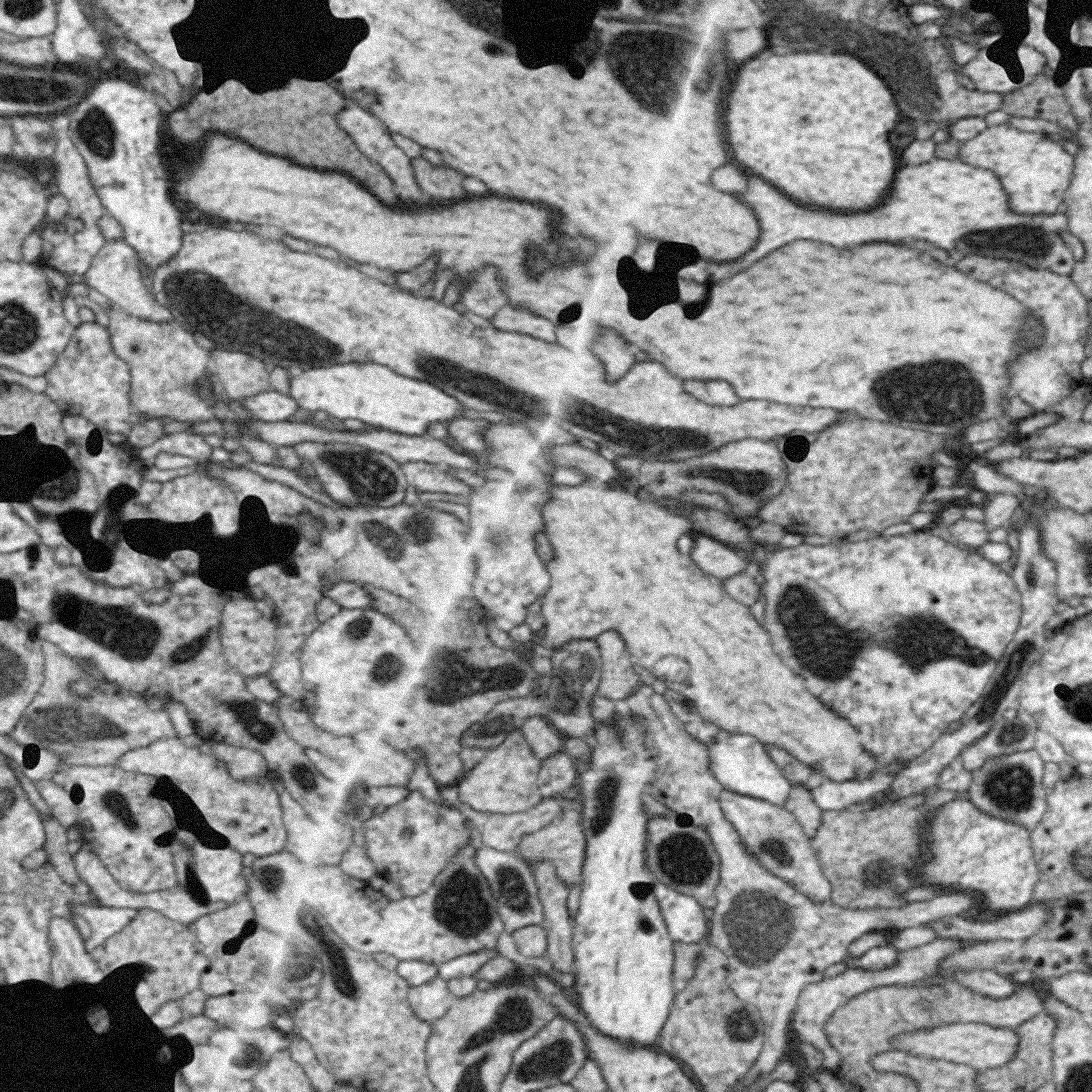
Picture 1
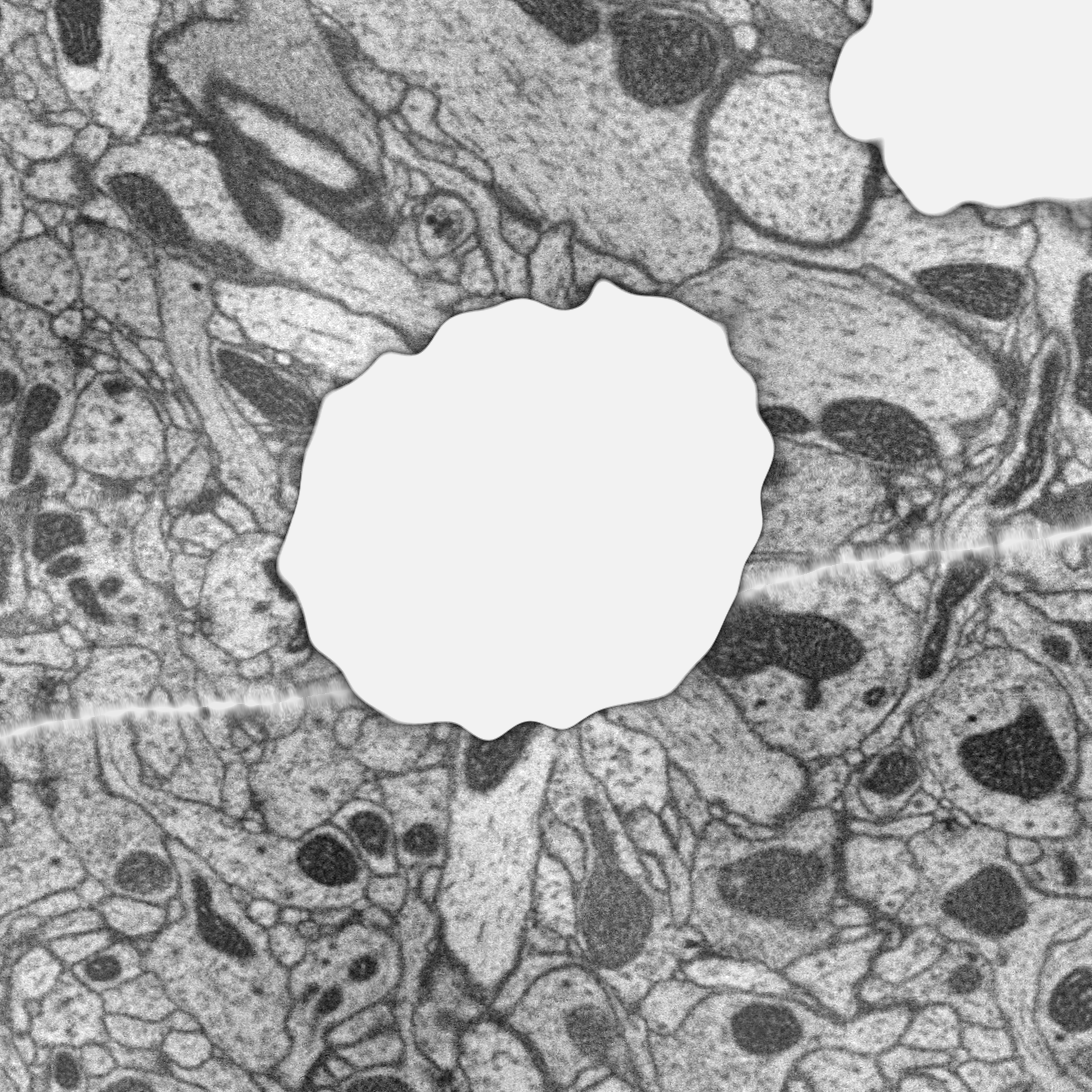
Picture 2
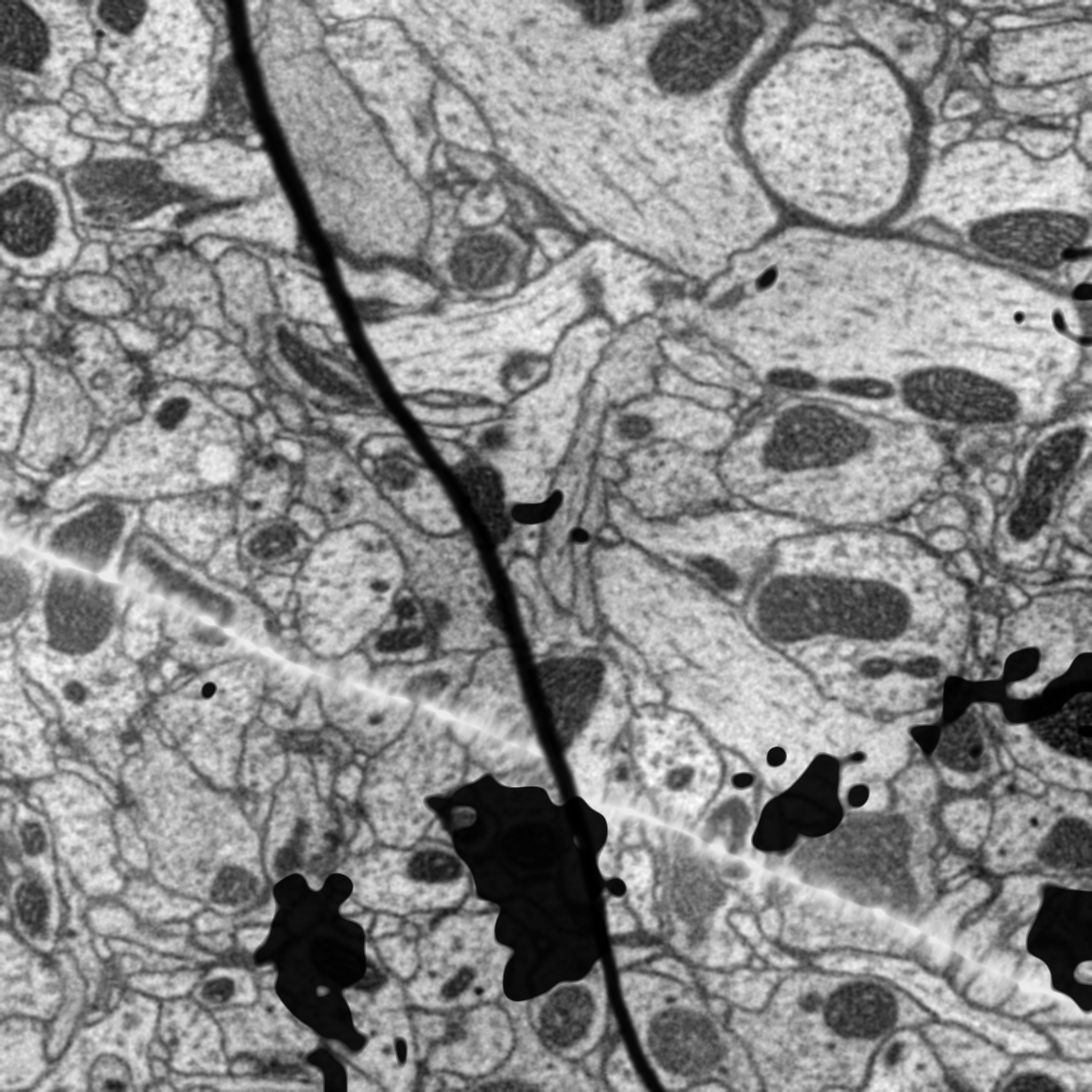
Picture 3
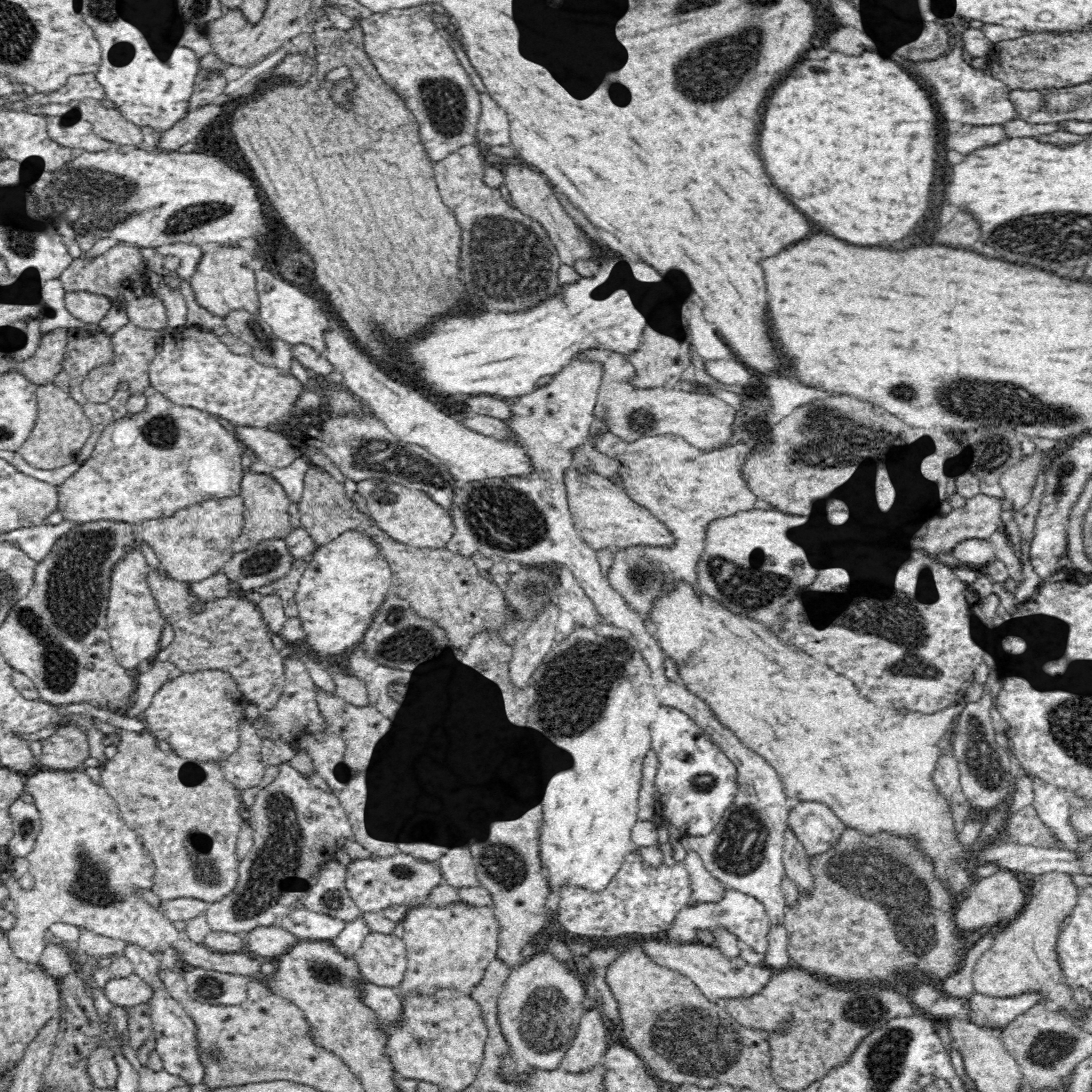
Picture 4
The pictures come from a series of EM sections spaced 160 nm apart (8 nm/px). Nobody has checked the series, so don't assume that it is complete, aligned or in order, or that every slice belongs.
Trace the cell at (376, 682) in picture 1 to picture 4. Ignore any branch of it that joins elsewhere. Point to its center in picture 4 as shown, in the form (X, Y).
(345, 584)

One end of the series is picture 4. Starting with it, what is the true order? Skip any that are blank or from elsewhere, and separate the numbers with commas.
4, 3, 2, 1

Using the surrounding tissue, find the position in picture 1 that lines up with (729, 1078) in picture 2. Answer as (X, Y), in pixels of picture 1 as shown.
(889, 1069)

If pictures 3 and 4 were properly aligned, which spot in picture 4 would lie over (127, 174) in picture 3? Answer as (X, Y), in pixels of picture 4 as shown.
(117, 184)

